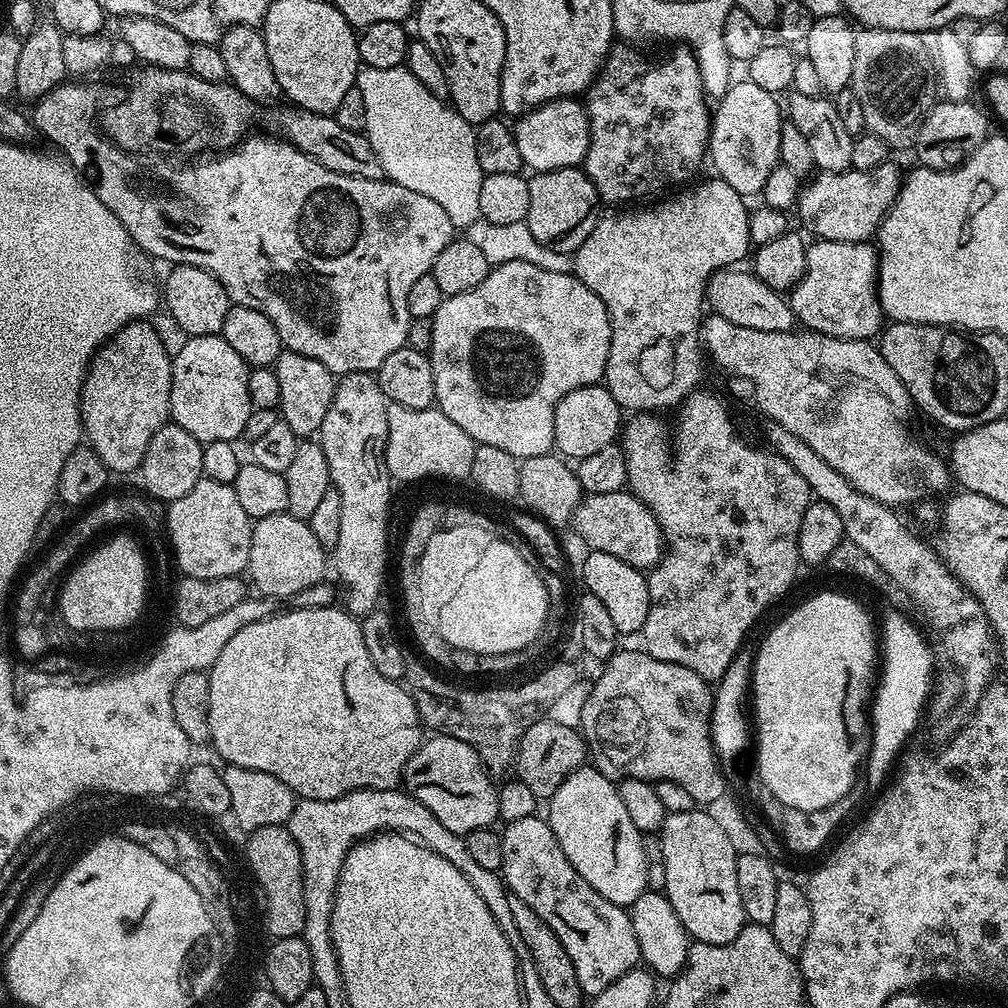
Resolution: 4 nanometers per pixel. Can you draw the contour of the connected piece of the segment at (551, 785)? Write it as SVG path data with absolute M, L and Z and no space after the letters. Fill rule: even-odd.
M549 718L534 722L522 734L516 750L514 761L515 775L525 784L530 786L531 792L536 795L537 801L547 801L578 770L586 760L586 745L583 735L575 727L563 725Z

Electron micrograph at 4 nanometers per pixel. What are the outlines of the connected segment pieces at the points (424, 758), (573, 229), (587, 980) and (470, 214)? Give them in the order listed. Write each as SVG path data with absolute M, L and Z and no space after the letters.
M437 734L428 737L404 767L403 787L422 802L446 830L467 834L479 828L492 828L500 815L498 784L480 761L479 754L458 738Z
M580 166L537 172L528 180L528 189L530 190L530 210L527 224L531 233L534 234L534 238L542 246L549 247L550 250L575 254L582 246L582 242L586 242L586 238L590 238L590 230L594 230L594 226L600 221L602 215L602 201L592 179Z
M539 815L518 818L518 822L507 822L505 829L502 832L502 879L509 893L522 898L522 902L558 934L558 942L566 946L566 954L570 954L570 962L574 962L574 974L578 974L578 986L582 986L585 997L602 994L606 986L618 982L618 978L641 963L631 915L621 905L602 898L602 894L570 866L570 858L562 854L562 846L558 846L558 838L554 838L547 819Z
M367 66L361 67L355 82L355 87L362 90L362 99L366 101L366 126L364 127L364 135L367 136L370 146L374 146L374 154L378 154L378 162L382 162L382 170L385 177L393 180L398 186L406 186L406 190L414 190L414 194L423 194L426 198L438 202L438 206L442 206L442 210L446 210L446 214L450 214L450 222L453 229L468 228L475 220L481 219L480 207L478 206L478 190L482 186L485 174L478 166L478 154L476 153L476 130L471 124L467 124L451 103L445 102L441 97L434 95L430 90L426 90L426 86L422 86L422 82L418 82L418 78L414 78L414 74L408 72L407 67L391 68L390 70L378 70Z

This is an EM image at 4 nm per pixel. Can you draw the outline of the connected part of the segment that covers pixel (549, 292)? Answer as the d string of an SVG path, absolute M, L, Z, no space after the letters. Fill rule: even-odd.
M512 261L505 264L497 264L489 271L486 278L482 278L482 282L478 282L478 286L474 286L474 290L466 290L466 294L454 294L453 296L445 296L444 301L438 306L438 310L432 315L432 325L434 326L434 342L430 359L432 362L432 373L434 374L434 390L436 391L435 407L446 414L446 418L450 418L450 422L458 422L458 426L462 426L462 430L466 430L466 434L470 434L470 438L476 441L477 445L485 444L486 446L498 446L498 450L506 450L506 454L515 456L520 460L525 460L531 456L547 456L554 448L554 410L558 406L558 402L562 402L562 398L566 394L570 394L570 390L578 390L587 384L599 384L604 379L604 371L606 370L606 362L610 354L610 342L612 341L612 323L608 317L606 306L602 302L602 298L598 298L598 294L594 294L594 290L590 290L583 282L572 272L568 273L551 273L550 270L539 269L538 266L531 265L530 262Z

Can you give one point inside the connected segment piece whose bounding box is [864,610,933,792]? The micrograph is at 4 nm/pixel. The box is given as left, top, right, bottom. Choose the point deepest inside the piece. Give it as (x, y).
(900, 696)

